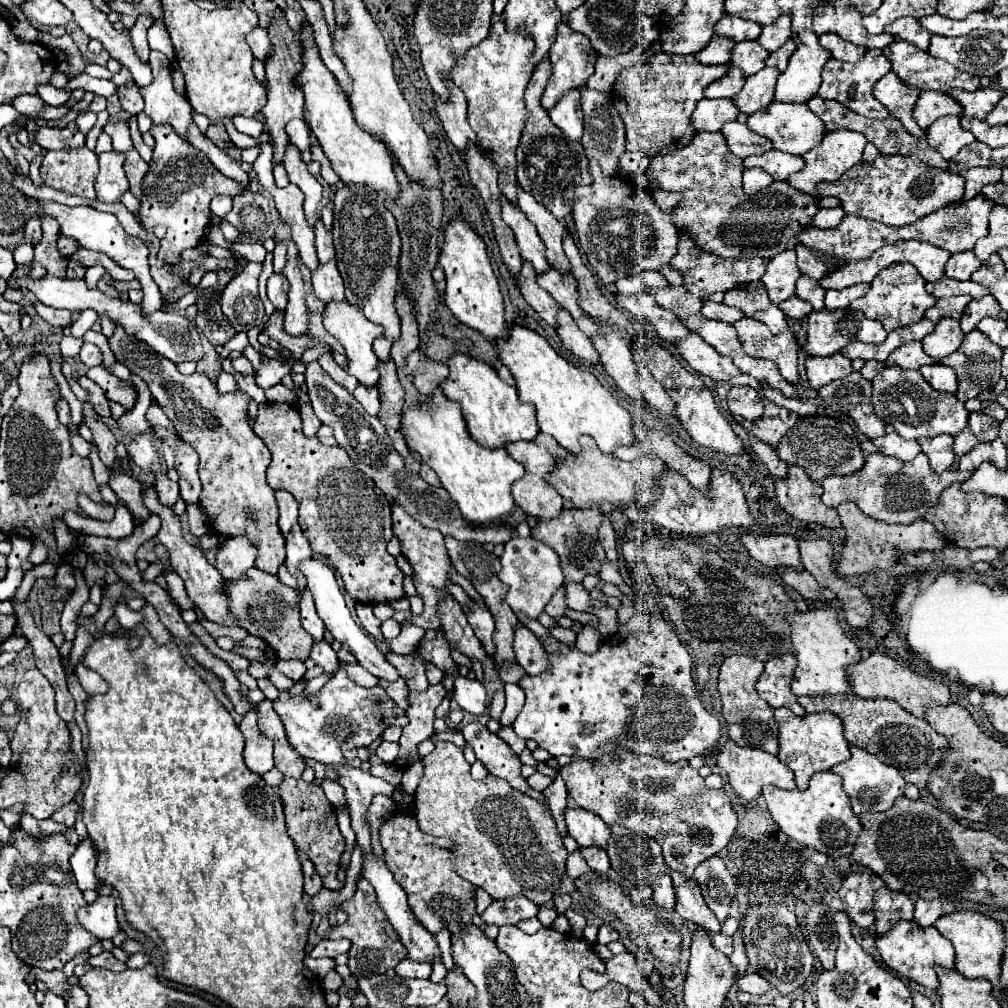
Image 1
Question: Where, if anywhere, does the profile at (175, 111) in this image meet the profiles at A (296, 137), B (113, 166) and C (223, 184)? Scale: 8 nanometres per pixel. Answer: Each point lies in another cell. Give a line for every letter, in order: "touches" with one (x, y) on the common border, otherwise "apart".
A: apart
B: apart
C: touches (172, 127)

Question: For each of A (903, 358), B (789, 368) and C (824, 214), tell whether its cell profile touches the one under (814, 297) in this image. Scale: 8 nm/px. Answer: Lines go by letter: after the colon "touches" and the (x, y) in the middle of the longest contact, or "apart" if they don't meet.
A: apart
B: apart
C: apart

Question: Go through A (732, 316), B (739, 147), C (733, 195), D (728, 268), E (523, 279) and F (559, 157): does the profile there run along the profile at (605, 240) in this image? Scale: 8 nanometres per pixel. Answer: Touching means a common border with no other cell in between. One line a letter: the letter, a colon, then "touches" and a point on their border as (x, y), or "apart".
A: apart
B: apart
C: touches (672, 220)
D: touches (676, 246)
E: apart
F: touches (582, 185)

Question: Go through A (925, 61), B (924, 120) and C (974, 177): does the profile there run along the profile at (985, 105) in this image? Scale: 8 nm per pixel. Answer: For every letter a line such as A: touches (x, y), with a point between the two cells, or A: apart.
A: touches (963, 89)
B: touches (957, 102)
C: apart

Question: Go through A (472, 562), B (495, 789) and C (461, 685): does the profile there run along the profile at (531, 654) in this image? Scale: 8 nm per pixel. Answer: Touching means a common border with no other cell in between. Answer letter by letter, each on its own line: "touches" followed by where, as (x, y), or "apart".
A: touches (512, 641)
B: apart
C: apart

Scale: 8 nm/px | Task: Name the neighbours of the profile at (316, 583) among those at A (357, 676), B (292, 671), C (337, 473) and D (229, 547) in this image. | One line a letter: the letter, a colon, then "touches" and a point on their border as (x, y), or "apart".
A: touches (369, 672)
B: apart
C: touches (326, 560)
D: apart

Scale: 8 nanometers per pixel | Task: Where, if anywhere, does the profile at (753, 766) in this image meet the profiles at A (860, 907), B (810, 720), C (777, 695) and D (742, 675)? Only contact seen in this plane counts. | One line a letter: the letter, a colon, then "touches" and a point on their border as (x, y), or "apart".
A: apart
B: touches (789, 769)
C: apart
D: touches (752, 747)

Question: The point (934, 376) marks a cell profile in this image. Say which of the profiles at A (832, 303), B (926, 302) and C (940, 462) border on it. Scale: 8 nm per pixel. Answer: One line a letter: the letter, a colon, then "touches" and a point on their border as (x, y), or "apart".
A: apart
B: apart
C: apart

